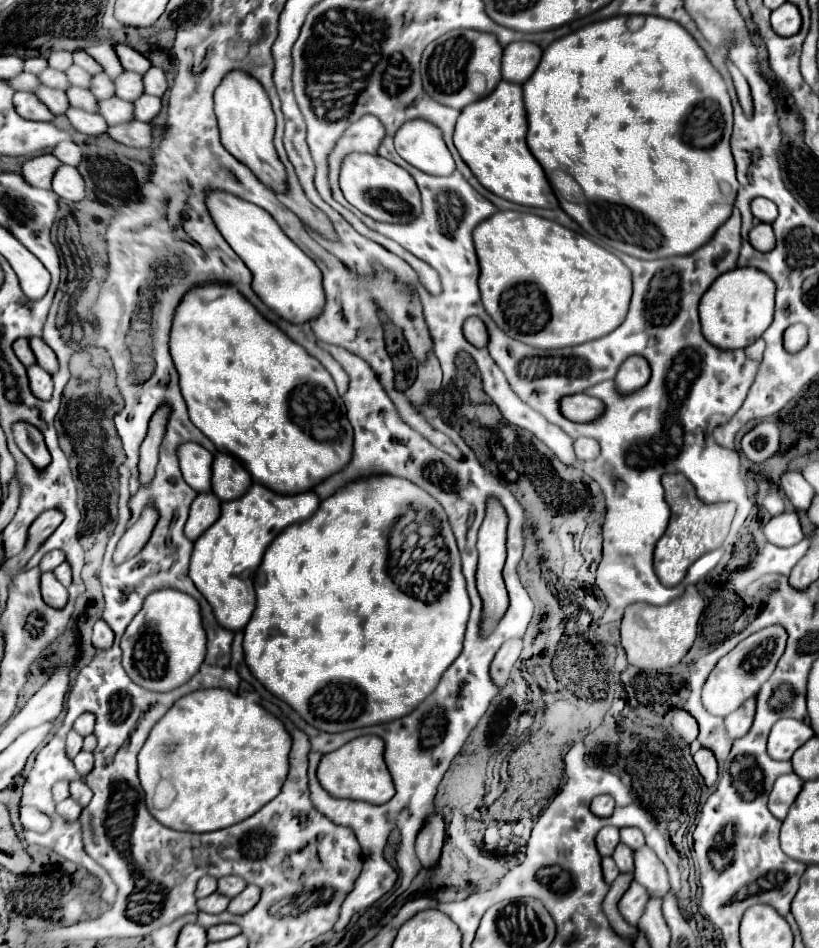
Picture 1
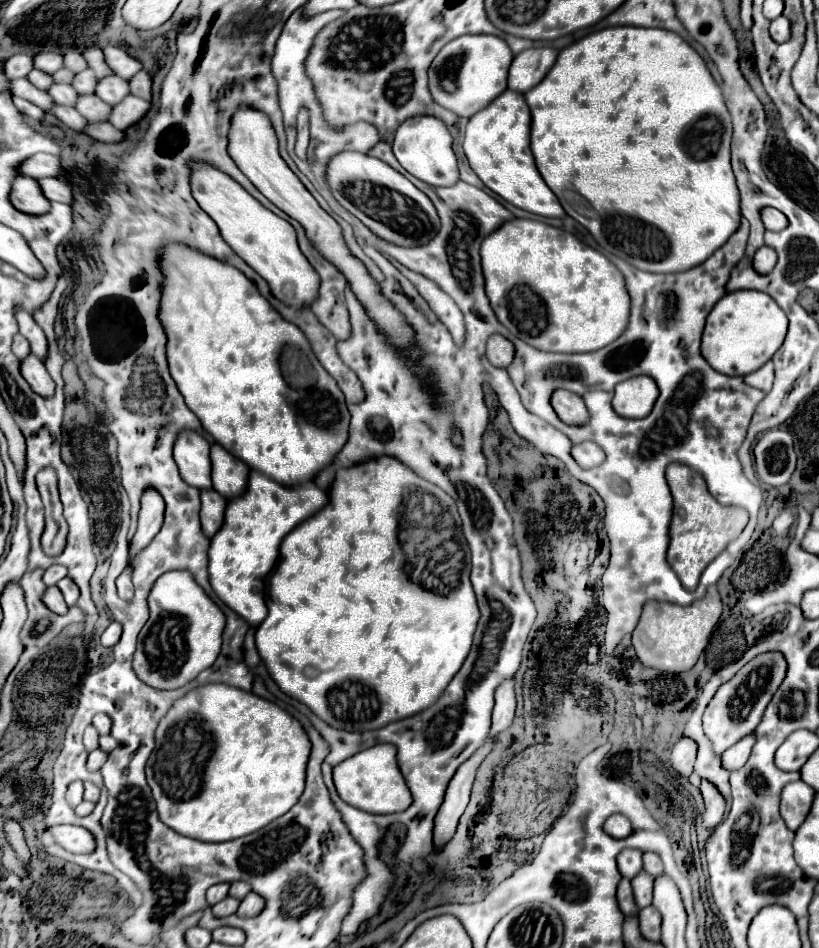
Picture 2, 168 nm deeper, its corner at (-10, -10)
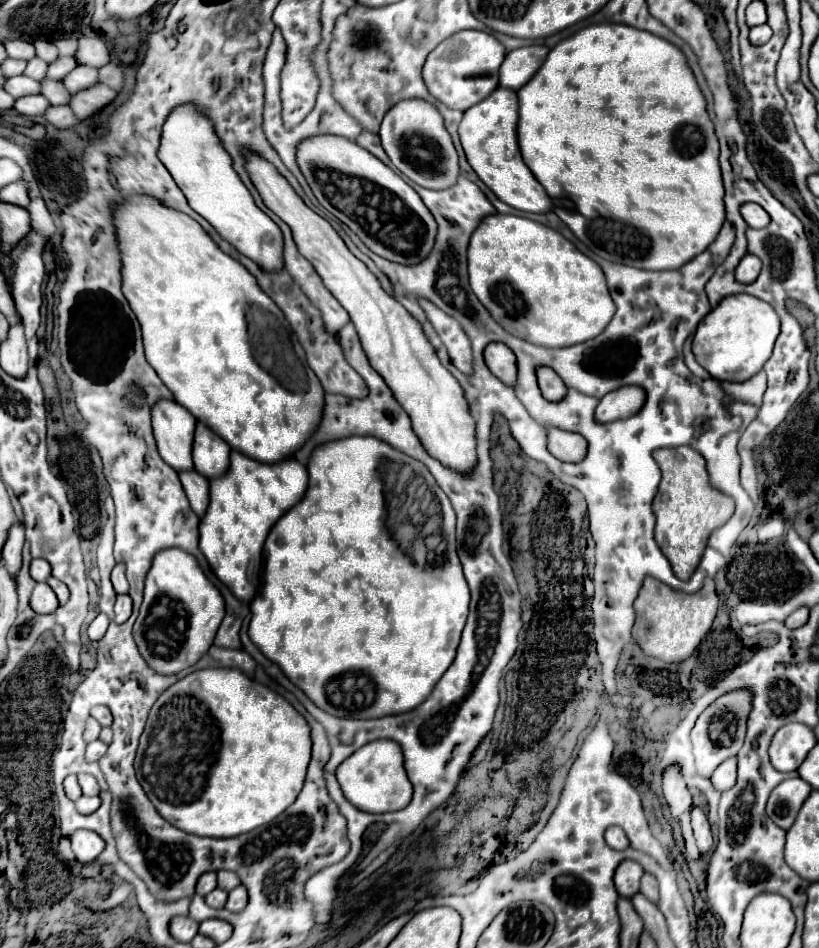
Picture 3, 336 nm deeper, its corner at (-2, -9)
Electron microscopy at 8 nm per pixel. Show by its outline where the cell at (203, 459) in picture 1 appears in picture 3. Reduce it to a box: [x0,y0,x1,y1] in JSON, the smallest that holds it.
[150,399,196,471]

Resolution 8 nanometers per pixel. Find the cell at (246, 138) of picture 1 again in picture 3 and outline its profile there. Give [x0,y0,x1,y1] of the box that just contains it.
[246,153,478,475]

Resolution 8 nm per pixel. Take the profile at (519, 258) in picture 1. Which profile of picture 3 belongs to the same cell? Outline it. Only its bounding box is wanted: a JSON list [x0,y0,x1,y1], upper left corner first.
[468,213,616,347]

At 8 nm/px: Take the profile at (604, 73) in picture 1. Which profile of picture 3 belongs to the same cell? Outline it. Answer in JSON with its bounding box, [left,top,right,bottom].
[518,23,726,271]

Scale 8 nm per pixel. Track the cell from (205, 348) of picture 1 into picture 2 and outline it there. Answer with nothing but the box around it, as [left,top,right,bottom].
[160,244,350,486]

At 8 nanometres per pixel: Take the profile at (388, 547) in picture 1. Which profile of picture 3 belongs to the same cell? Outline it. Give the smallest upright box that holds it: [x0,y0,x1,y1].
[250,437,470,719]

